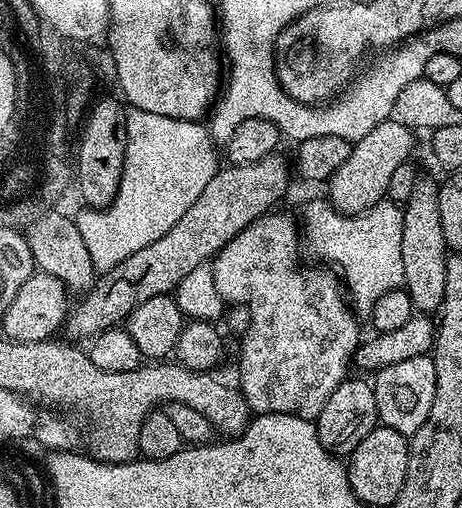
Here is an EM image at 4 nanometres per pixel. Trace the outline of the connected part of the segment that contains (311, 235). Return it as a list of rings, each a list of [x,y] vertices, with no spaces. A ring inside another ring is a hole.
[[[325,199],[313,201],[305,209],[305,225],[303,221],[304,244],[305,241],[309,244],[309,249],[315,256],[326,257],[330,261],[328,264],[334,270],[341,269],[342,274],[340,273],[340,276],[343,278],[344,288],[347,290],[358,314],[368,314],[383,294],[400,290],[404,286],[403,215],[401,210],[402,206],[400,204],[388,199],[380,201],[375,207],[368,209],[366,213],[351,213],[348,215],[339,213]]]

